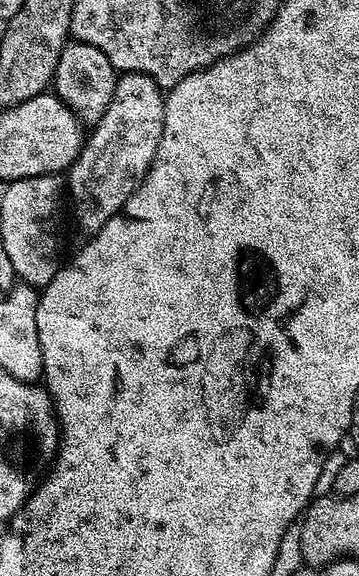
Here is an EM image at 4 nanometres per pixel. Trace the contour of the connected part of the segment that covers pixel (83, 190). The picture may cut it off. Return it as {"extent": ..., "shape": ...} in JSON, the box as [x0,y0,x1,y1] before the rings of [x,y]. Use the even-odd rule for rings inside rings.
{"extent":[66,72,164,235],"shape":[[[124,72],[117,77],[114,100],[110,100],[106,116],[102,116],[102,120],[91,127],[84,145],[80,147],[80,155],[66,171],[66,186],[72,189],[72,202],[76,205],[76,222],[85,230],[85,235],[95,234],[106,224],[106,220],[121,213],[127,207],[132,193],[140,186],[144,173],[154,160],[154,152],[158,152],[158,140],[162,140],[164,100],[162,88],[148,74]]]}

